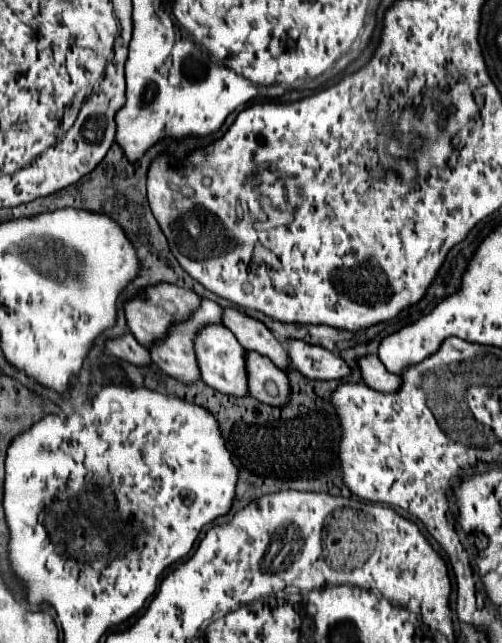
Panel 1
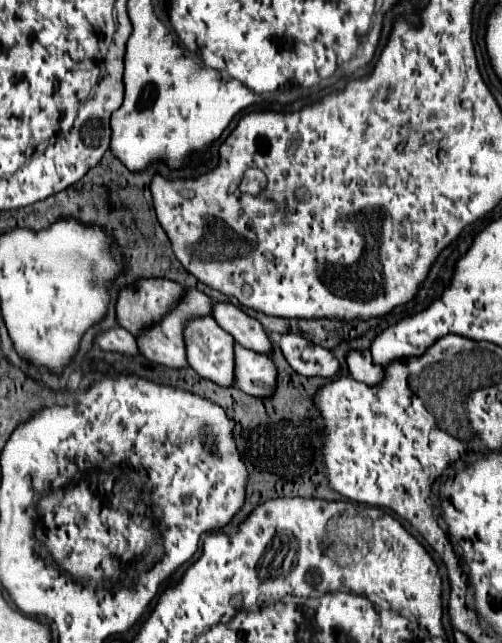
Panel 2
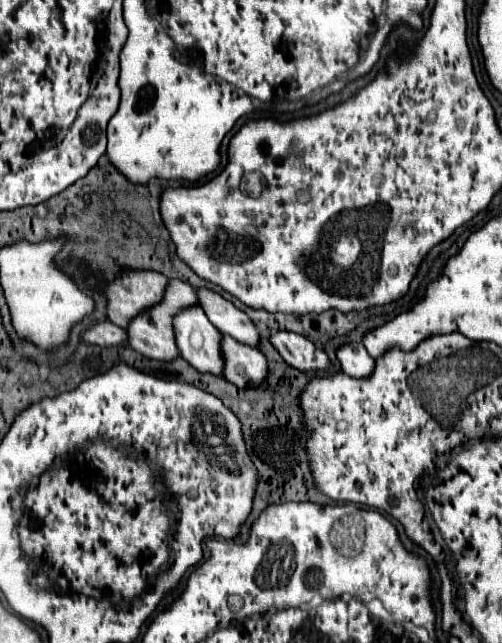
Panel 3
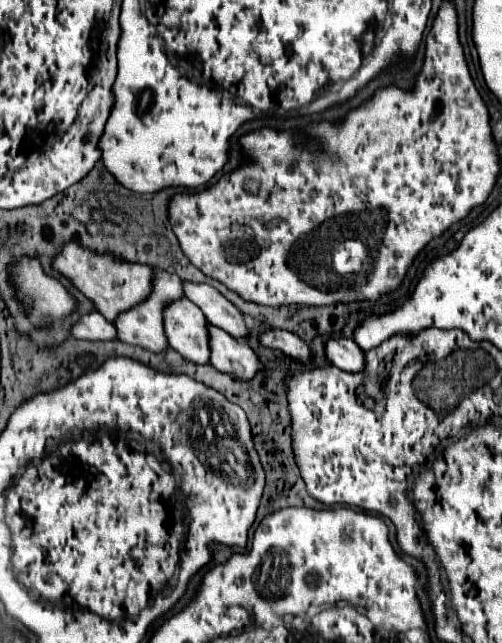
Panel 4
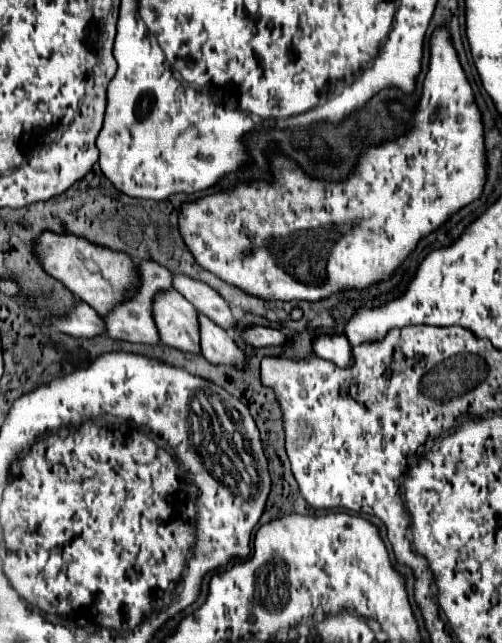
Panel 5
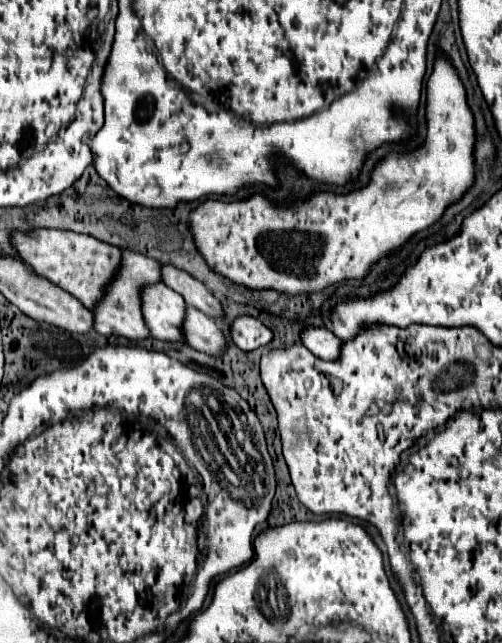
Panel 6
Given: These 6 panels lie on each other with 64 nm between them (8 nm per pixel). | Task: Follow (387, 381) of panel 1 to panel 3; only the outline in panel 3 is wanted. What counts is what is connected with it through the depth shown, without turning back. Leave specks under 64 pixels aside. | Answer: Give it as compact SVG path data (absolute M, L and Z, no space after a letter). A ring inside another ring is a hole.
M342 344L336 348L336 358L342 366L342 370L354 378L362 378L374 370L372 356L366 354L366 348L362 344Z

